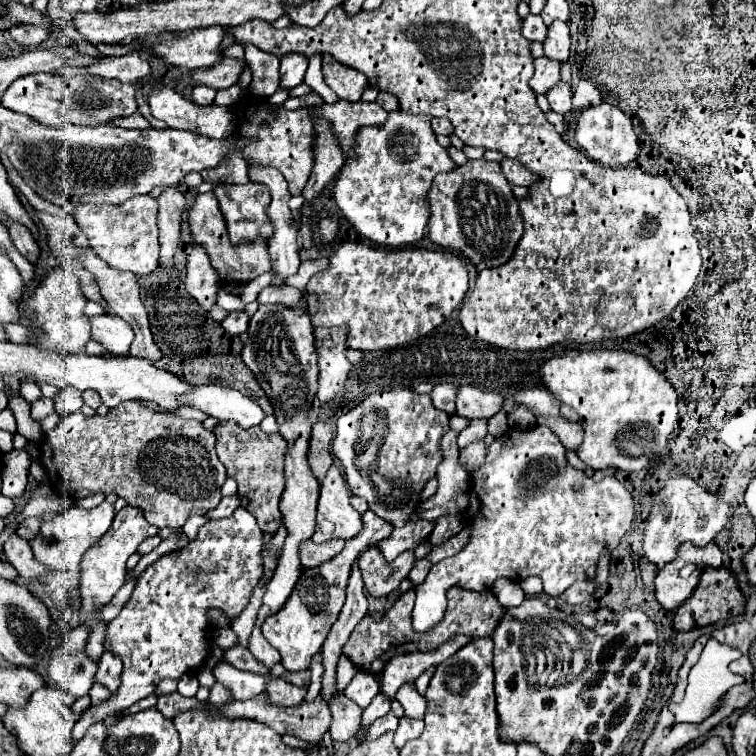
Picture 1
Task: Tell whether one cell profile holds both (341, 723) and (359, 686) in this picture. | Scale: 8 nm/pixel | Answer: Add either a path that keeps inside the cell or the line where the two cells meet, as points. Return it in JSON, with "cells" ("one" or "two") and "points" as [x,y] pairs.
{"cells":"two","points":[[344,692],[344,695],[346,695],[347,698],[350,698],[354,703],[356,703],[356,705],[358,705],[358,707],[361,707],[363,710]]}

